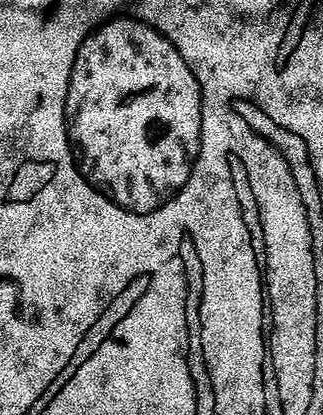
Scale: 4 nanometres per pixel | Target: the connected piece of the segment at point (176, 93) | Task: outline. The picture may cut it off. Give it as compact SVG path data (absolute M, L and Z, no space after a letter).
M114 18L91 32L78 51L70 75L70 93L66 99L70 142L76 153L76 163L87 182L93 184L99 192L109 196L121 208L125 208L127 212L135 212L137 216L147 216L149 212L160 210L166 204L166 196L170 196L174 188L179 188L182 180L186 180L186 172L190 172L190 160L194 160L194 152L198 148L198 95L201 92L188 62L184 62L174 43L150 25L133 18Z

